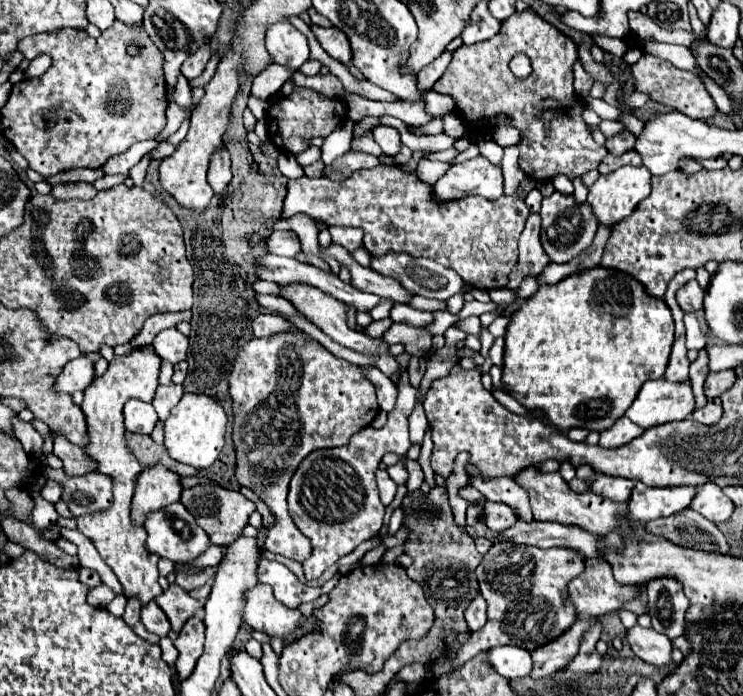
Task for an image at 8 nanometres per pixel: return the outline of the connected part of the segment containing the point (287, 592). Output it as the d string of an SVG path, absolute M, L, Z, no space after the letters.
M259 559L257 563L257 581L267 583L273 589L273 595L277 601L281 601L289 609L297 609L301 603L313 601L319 595L328 594L339 582L340 575L334 575L322 587L309 587L303 585L283 563Z

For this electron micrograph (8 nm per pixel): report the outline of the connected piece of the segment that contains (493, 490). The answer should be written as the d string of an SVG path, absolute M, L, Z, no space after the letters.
M475 475L471 479L473 487L477 491L481 491L485 495L487 501L499 501L505 503L509 507L519 509L519 517L525 521L533 521L533 517L529 515L529 497L527 491L517 485L513 479L493 479L493 481L485 481L479 475Z

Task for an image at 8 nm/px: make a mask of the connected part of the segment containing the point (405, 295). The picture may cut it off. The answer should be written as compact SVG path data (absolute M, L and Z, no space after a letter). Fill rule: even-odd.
M331 245L331 247L323 249L323 253L335 257L343 267L349 269L351 285L359 291L367 291L367 293L373 293L373 295L379 295L379 297L387 297L387 299L393 299L395 303L409 303L411 297L415 295L415 293L407 291L401 283L397 283L397 279L389 279L389 277L383 277L383 275L377 275L375 271L361 267L351 257L351 253L345 251L343 247Z

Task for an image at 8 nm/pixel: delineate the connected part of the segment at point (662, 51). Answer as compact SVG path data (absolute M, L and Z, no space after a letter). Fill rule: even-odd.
M645 41L643 43L643 49L645 53L651 53L651 55L657 55L665 61L671 61L677 69L683 69L683 71L691 71L695 73L697 77L701 77L699 69L697 69L697 63L691 55L691 51L683 45L667 45L667 43L655 43L655 41Z

